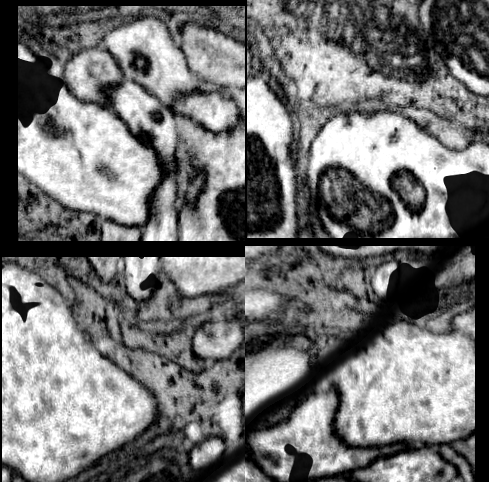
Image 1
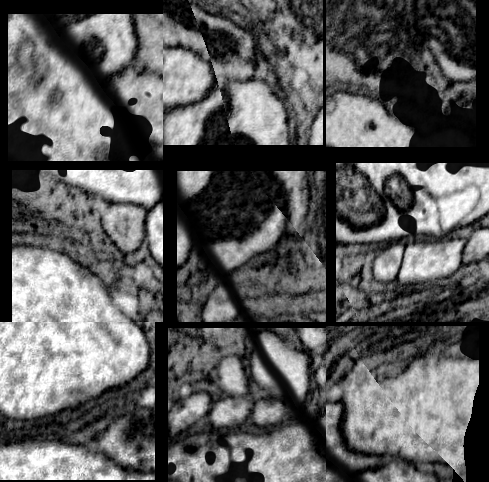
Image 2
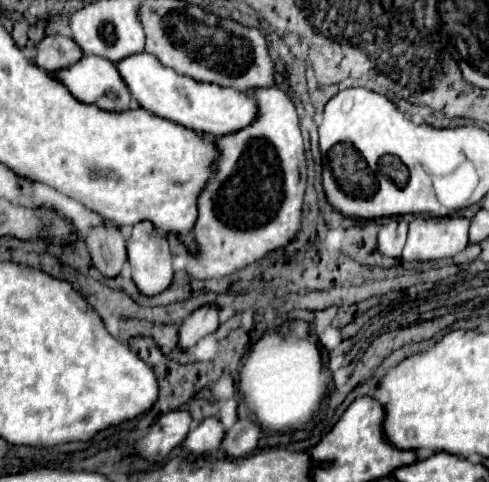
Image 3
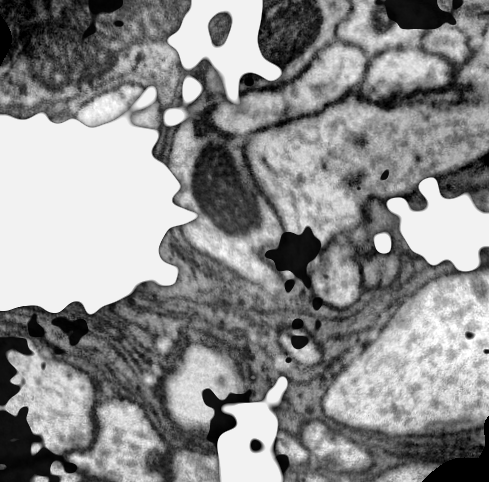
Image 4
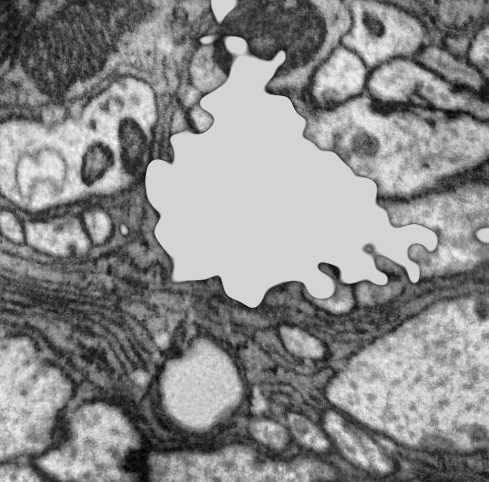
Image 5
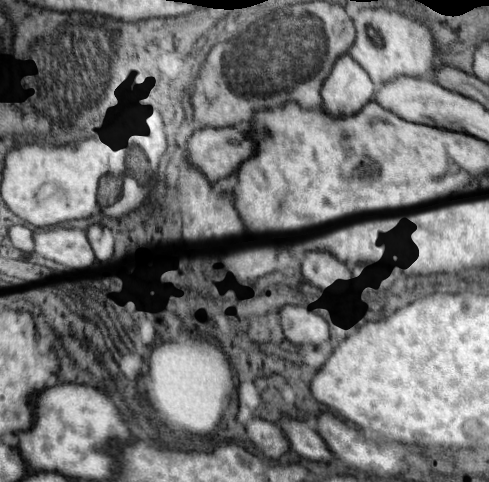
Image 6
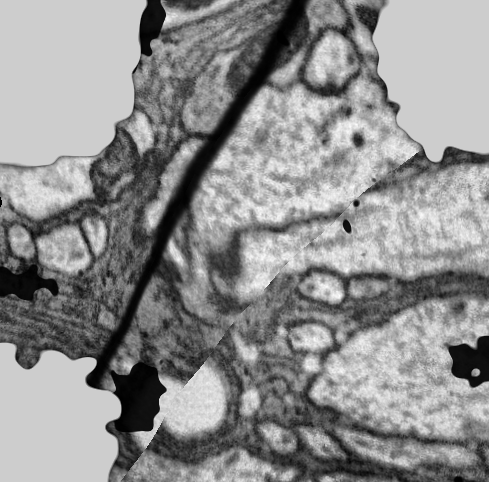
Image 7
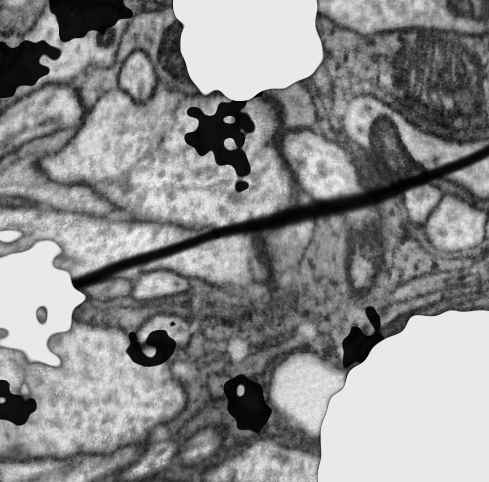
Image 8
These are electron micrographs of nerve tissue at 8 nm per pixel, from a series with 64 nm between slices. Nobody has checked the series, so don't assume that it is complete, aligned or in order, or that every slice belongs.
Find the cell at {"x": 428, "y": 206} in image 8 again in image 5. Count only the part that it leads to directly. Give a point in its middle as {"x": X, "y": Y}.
{"x": 97, "y": 222}

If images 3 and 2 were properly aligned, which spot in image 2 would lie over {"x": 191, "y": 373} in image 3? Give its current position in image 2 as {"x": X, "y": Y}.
{"x": 202, "y": 357}

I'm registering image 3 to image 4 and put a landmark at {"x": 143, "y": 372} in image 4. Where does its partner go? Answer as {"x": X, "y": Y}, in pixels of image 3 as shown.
{"x": 351, "y": 372}

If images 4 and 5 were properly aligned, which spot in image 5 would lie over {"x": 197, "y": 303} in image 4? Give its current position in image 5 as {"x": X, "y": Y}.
{"x": 195, "y": 291}

